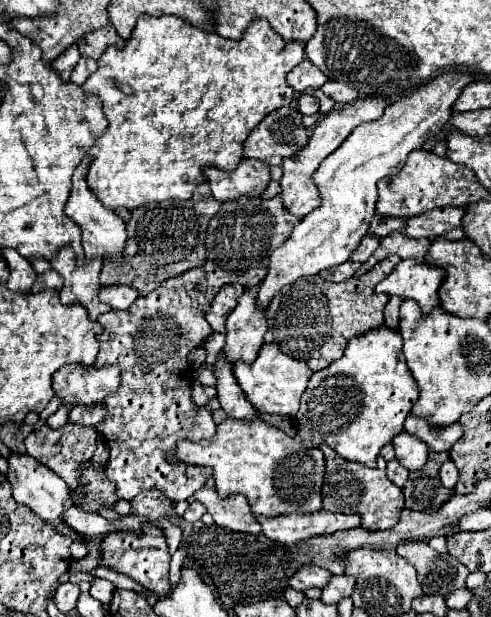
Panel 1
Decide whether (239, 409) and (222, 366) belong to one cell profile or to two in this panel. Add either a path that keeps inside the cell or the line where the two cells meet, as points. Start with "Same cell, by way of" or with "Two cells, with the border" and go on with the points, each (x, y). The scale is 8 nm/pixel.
Same cell, by way of (236, 403)

